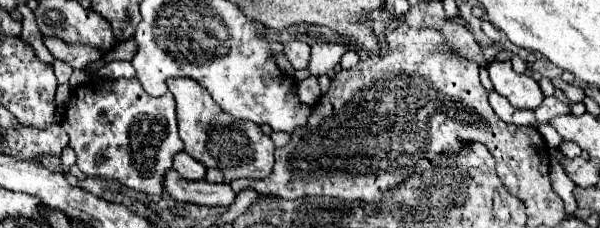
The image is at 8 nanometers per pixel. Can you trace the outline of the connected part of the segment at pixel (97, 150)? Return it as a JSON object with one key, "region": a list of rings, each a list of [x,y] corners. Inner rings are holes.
{"region":[[[90,79],[72,91],[64,129],[76,151],[76,167],[86,175],[114,179],[148,195],[164,195],[162,177],[172,169],[172,155],[182,151],[174,95],[150,97],[138,79]],[[96,157],[104,157],[98,165]]]}

